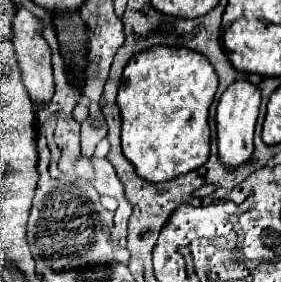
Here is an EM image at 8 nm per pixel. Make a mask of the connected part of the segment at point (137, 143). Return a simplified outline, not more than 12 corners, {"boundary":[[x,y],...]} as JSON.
{"boundary":[[152,46],[116,104],[122,150],[152,184],[200,168],[218,76]]}

